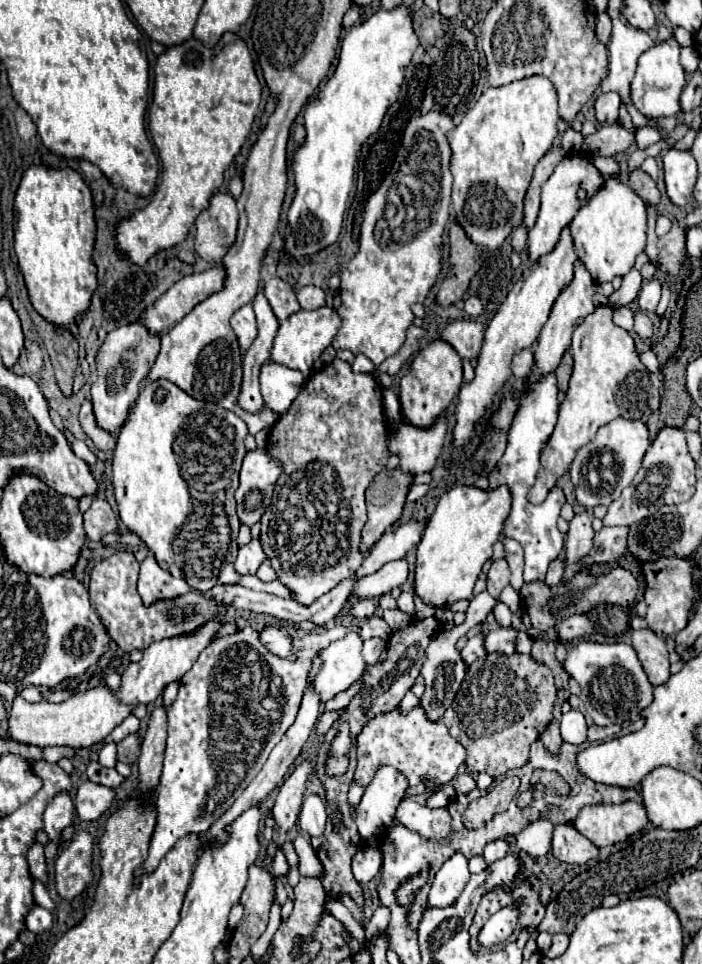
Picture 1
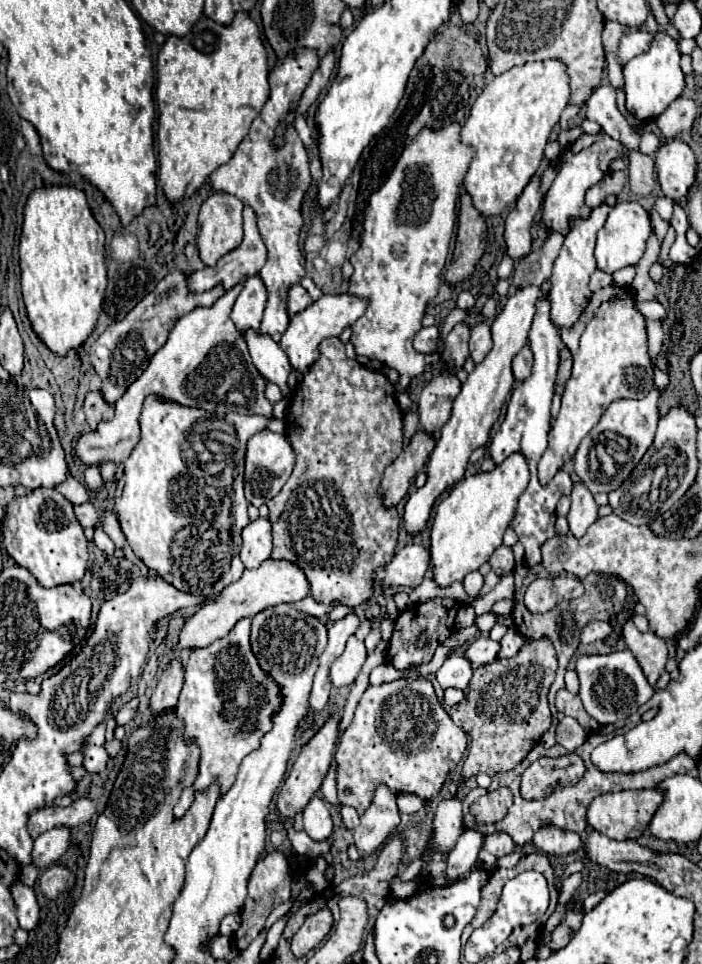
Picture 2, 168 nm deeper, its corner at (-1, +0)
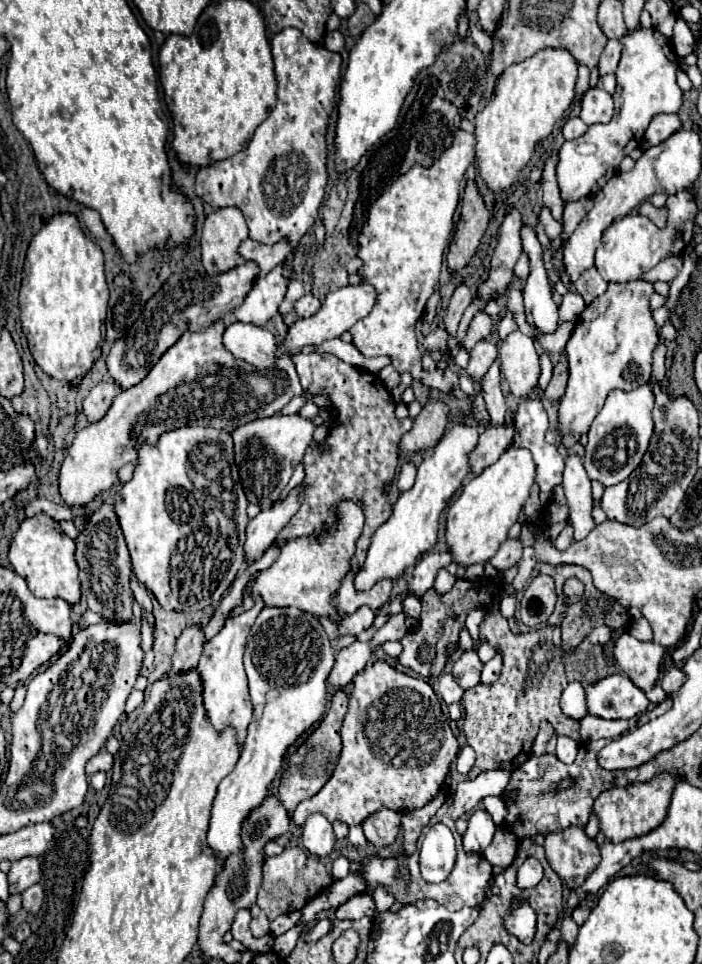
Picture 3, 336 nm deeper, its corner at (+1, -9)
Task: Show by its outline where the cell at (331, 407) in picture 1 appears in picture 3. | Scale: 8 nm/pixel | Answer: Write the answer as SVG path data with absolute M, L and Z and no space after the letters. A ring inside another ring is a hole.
M297 354L293 356L297 366L297 374L301 378L303 390L311 394L321 394L331 400L333 420L329 424L329 434L321 442L313 442L307 448L303 458L305 466L305 488L299 494L299 510L289 520L289 524L279 532L275 546L281 548L285 542L295 538L305 538L311 534L319 534L323 530L323 522L331 522L331 510L335 510L335 502L343 502L343 498L351 502L359 502L365 514L365 526L357 542L357 550L351 556L351 568L345 574L331 606L339 610L339 614L353 614L361 606L369 606L371 610L379 610L391 596L391 580L383 578L369 590L355 590L355 570L363 566L367 558L367 546L371 544L371 534L387 522L391 516L389 502L389 486L399 468L397 444L401 436L411 430L411 420L399 420L395 416L395 402L385 388L385 384L371 372L359 370L341 362L335 354Z

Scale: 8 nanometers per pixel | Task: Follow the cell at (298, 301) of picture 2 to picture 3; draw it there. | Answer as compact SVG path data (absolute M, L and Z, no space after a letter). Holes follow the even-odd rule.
M307 294L307 296L303 296L301 300L295 302L295 312L297 312L299 318L309 318L309 316L313 316L319 308L321 308L321 302L319 302L313 294Z

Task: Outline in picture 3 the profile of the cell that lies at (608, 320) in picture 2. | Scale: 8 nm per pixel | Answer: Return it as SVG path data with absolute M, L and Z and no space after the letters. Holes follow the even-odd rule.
M611 282L607 292L587 304L577 318L575 330L565 348L569 360L569 386L559 404L559 434L563 448L575 446L581 436L589 432L593 418L603 408L611 390L617 388L631 392L649 382L653 364L651 354L659 340L659 330L649 310L651 294L651 282Z

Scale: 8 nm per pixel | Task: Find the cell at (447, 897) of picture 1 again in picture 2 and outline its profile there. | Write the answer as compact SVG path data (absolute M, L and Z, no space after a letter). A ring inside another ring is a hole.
M465 829L449 853L449 877L457 877L457 873L467 873L477 863L477 853L483 847L483 833L475 829Z

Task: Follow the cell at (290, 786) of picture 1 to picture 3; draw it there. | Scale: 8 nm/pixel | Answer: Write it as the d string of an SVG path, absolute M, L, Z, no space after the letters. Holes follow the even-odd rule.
M337 692L333 698L331 698L331 704L329 704L329 712L327 716L321 720L319 728L297 748L297 752L291 754L289 758L289 766L287 770L283 772L281 776L281 786L279 786L279 800L281 804L285 806L285 810L291 814L295 810L295 806L311 796L315 796L323 786L325 782L331 778L333 770L335 770L335 764L337 764L337 758L339 758L339 752L341 752L341 738L339 738L339 730L341 730L341 724L343 724L343 718L347 714L347 704L349 704L349 698L345 692Z

